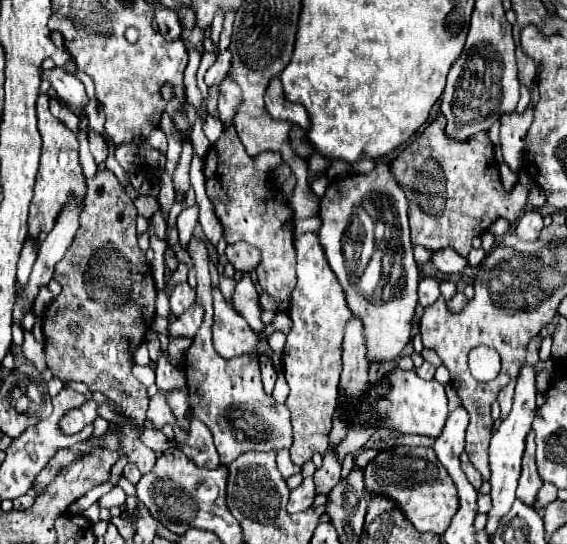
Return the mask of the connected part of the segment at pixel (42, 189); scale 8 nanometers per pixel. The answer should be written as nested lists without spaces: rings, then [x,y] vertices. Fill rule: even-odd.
[[[39,95],[37,117],[39,117],[39,133],[41,133],[41,139],[43,139],[43,147],[41,147],[41,161],[39,161],[39,171],[37,171],[37,179],[35,179],[35,195],[33,195],[33,201],[31,201],[27,227],[29,227],[29,235],[35,241],[35,245],[41,247],[41,243],[45,241],[49,231],[53,229],[57,215],[65,207],[65,203],[71,197],[75,201],[83,203],[87,187],[85,187],[85,177],[83,177],[81,163],[79,163],[77,137],[75,137],[73,131],[69,131],[65,127],[65,123],[61,123],[57,117],[51,115],[49,95]]]

